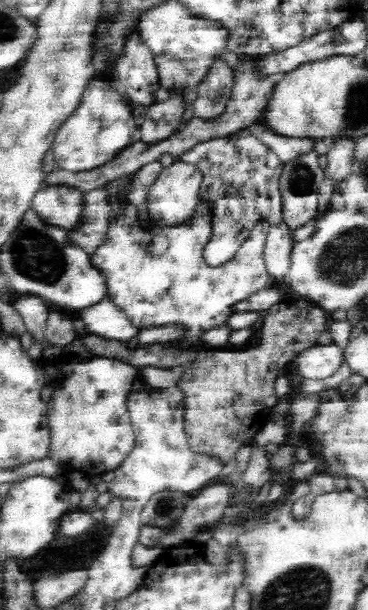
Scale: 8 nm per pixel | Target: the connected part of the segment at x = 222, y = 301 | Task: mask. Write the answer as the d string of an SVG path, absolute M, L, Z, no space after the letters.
M125 175L104 185L110 208L107 235L90 255L90 260L107 276L108 299L126 313L129 321L137 329L167 327L167 325L177 327L177 323L180 323L183 338L174 341L173 344L187 347L201 346L201 337L207 331L227 326L229 317L235 315L237 303L271 285L272 279L264 260L264 247L270 224L265 218L259 219L259 223L255 223L251 235L239 246L235 255L225 263L213 267L203 261L203 249L213 234L211 221L214 219L214 204L211 201L200 202L191 219L180 225L151 224L150 221L147 223L138 215L137 208L124 199L134 183L133 179L133 175Z

